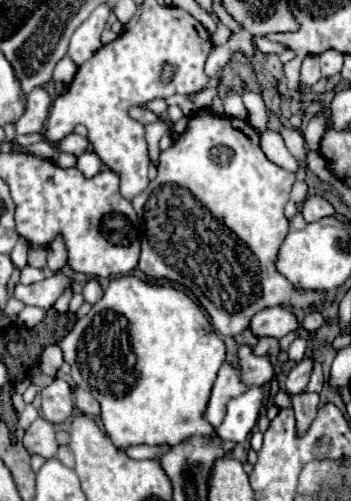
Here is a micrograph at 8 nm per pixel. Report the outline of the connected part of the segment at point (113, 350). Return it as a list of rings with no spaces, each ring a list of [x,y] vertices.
[[[123,275],[123,277],[115,277],[111,279],[109,287],[105,289],[105,295],[91,307],[91,311],[79,319],[75,323],[75,327],[69,331],[69,335],[65,339],[59,341],[59,347],[63,349],[63,357],[65,361],[71,365],[71,377],[73,381],[83,387],[85,391],[89,391],[101,405],[101,421],[105,425],[105,431],[109,435],[109,439],[113,441],[115,447],[129,447],[129,445],[169,445],[175,447],[181,441],[189,439],[189,437],[207,437],[213,433],[213,425],[205,419],[205,407],[211,395],[211,387],[213,381],[217,377],[219,367],[225,361],[225,343],[221,341],[221,337],[211,329],[211,323],[207,321],[203,309],[191,301],[183,291],[171,287],[171,285],[149,285],[145,281],[141,281],[139,277],[133,275]]]

